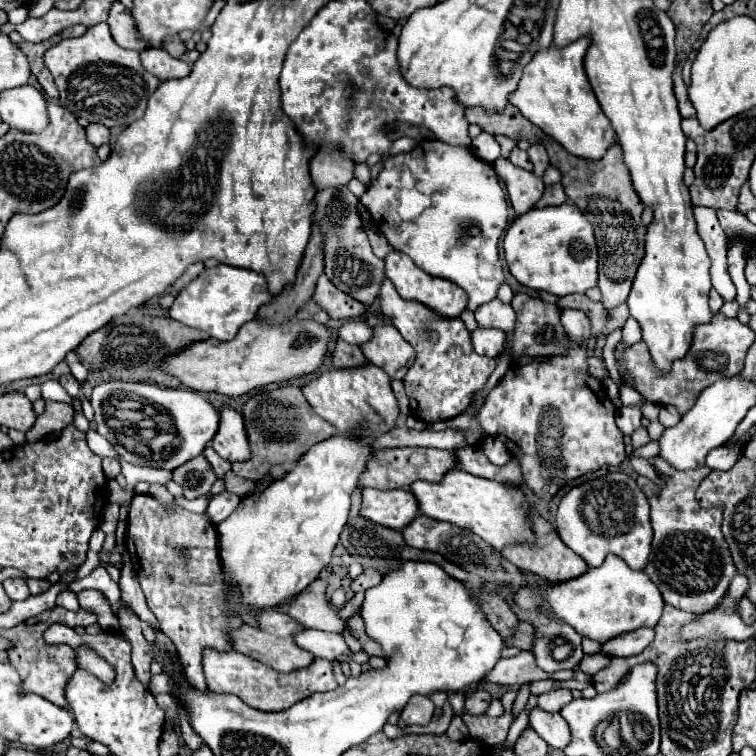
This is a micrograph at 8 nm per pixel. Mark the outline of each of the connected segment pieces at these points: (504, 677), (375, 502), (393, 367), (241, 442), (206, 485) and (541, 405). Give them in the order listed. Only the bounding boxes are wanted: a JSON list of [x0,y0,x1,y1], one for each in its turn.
[[486,650,548,684],[360,488,418,530],[360,324,414,378],[210,406,250,462],[174,456,216,500],[476,308,626,500]]

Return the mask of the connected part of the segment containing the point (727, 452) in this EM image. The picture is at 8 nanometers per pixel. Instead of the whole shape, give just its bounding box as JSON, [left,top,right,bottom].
[706,446,742,470]

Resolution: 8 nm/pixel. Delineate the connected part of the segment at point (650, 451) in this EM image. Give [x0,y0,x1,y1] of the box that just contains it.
[627,440,658,460]

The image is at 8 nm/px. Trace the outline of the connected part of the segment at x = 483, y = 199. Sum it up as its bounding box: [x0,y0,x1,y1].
[360,139,508,310]

